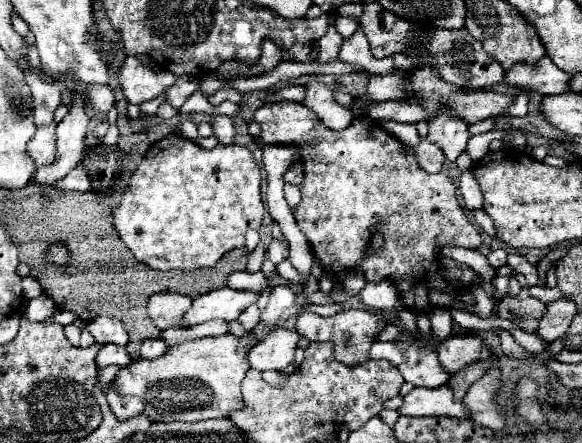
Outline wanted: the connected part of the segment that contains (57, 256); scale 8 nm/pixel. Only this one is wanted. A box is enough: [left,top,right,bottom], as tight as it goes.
[47,243,69,265]

